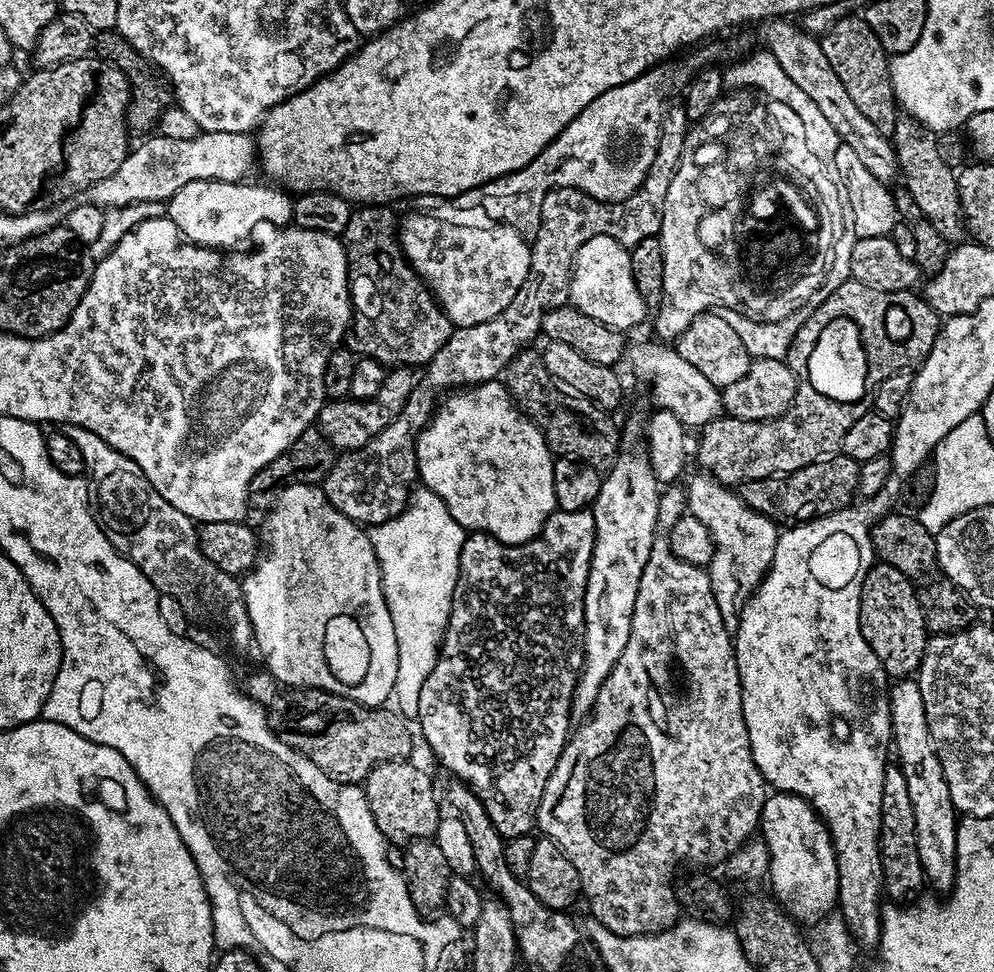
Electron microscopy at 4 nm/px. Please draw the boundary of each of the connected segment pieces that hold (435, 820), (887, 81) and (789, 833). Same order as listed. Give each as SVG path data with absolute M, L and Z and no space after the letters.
M411 759L391 760L373 768L362 787L368 799L368 809L372 812L378 830L385 841L392 840L397 846L409 844L412 840L426 840L435 837L442 819L432 780Z
M849 14L840 19L819 37L819 42L826 60L833 67L834 74L841 79L842 86L849 92L854 106L877 127L883 137L891 139L900 119L900 110L893 93L892 80L889 78L890 56L869 24L863 17L855 15Z
M776 792L764 801L760 815L762 837L769 849L767 879L772 880L772 894L784 911L801 925L819 925L837 907L840 898L840 875L836 848L820 815L800 796Z

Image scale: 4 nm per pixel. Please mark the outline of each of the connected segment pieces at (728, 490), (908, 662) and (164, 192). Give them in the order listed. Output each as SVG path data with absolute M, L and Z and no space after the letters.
M711 474L699 475L686 484L688 512L712 535L716 553L706 571L714 590L714 602L718 602L718 610L722 610L722 622L734 630L740 625L744 601L752 597L772 564L778 525L765 513L756 512L740 497L739 491L720 483Z
M873 563L860 595L860 629L862 638L874 650L889 677L911 677L919 669L930 639L928 623L920 609L917 585L894 570L894 566Z
M201 132L194 138L170 138L159 134L149 135L140 145L133 147L128 153L128 157L110 174L110 178L102 178L94 186L90 186L83 192L82 196L87 203L93 204L96 208L111 210L121 208L127 204L158 204L169 200L175 192L182 190L186 182L195 180L221 180L235 184L243 181L258 164L258 153L256 151L256 141L247 132Z

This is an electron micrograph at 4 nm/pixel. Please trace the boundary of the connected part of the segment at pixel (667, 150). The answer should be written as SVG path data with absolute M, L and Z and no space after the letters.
M669 111L661 121L659 148L642 186L630 198L619 201L596 200L574 187L555 188L542 200L540 229L531 241L532 261L520 295L490 322L478 326L456 328L446 346L434 354L422 372L422 382L410 394L406 406L364 448L356 448L335 457L330 474L322 482L324 495L346 518L361 526L381 524L394 518L408 505L410 489L417 483L416 438L434 415L437 403L432 388L460 390L465 386L484 384L495 380L520 351L527 349L535 336L541 335L540 323L550 310L569 303L568 287L572 281L572 261L578 250L590 238L612 237L627 248L642 242L643 238L659 235L663 221L663 206L670 180L683 154L683 142L690 121L683 111Z

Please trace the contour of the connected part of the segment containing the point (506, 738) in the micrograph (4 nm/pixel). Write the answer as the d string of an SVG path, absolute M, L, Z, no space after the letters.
M587 508L553 512L539 534L524 544L503 544L498 538L487 536L484 532L473 532L464 537L460 573L454 586L452 609L448 628L440 645L440 657L436 660L434 670L430 670L430 678L426 678L426 686L422 686L422 694L418 694L418 723L429 750L440 759L445 773L458 777L472 789L482 806L486 806L486 814L490 814L490 822L494 822L498 834L505 838L527 836L533 831L542 790L546 790L546 782L552 779L554 766L568 742L568 720L573 719L572 695L580 676L580 667L584 665L584 595L595 541L594 514Z

